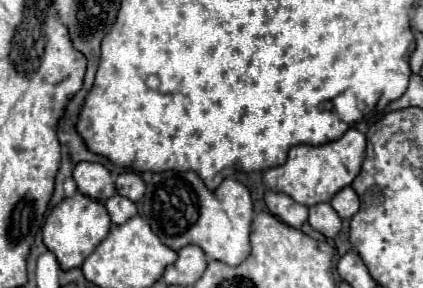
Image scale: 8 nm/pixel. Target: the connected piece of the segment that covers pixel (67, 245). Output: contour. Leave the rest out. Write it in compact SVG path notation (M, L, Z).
M76 191L72 197L66 197L50 211L42 229L42 237L44 237L44 245L56 255L62 269L72 269L72 267L80 267L82 261L98 247L98 243L108 235L110 225L112 221L104 203L96 199L88 199L88 195L80 195Z

